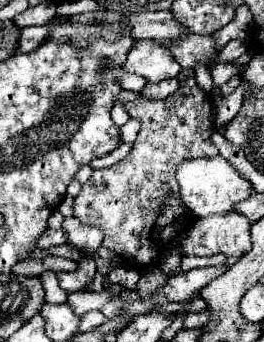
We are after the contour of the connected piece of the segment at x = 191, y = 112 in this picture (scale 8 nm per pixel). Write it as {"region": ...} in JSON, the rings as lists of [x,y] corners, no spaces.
{"region":[[[189,77],[180,82],[176,93],[162,101],[146,101],[136,99],[124,105],[128,115],[132,119],[140,121],[140,131],[134,141],[132,151],[118,161],[116,165],[108,169],[96,169],[92,171],[92,177],[82,185],[80,195],[74,199],[74,217],[80,219],[84,225],[98,225],[102,231],[102,247],[116,253],[122,259],[134,261],[132,267],[144,269],[152,265],[156,259],[160,259],[164,241],[159,236],[162,229],[170,223],[190,223],[194,217],[190,211],[180,203],[180,187],[176,183],[176,167],[182,161],[188,159],[200,159],[200,157],[216,157],[218,151],[214,143],[210,141],[210,135],[214,131],[214,115],[212,115],[212,99],[208,93],[204,93],[198,87],[195,77]]]}

